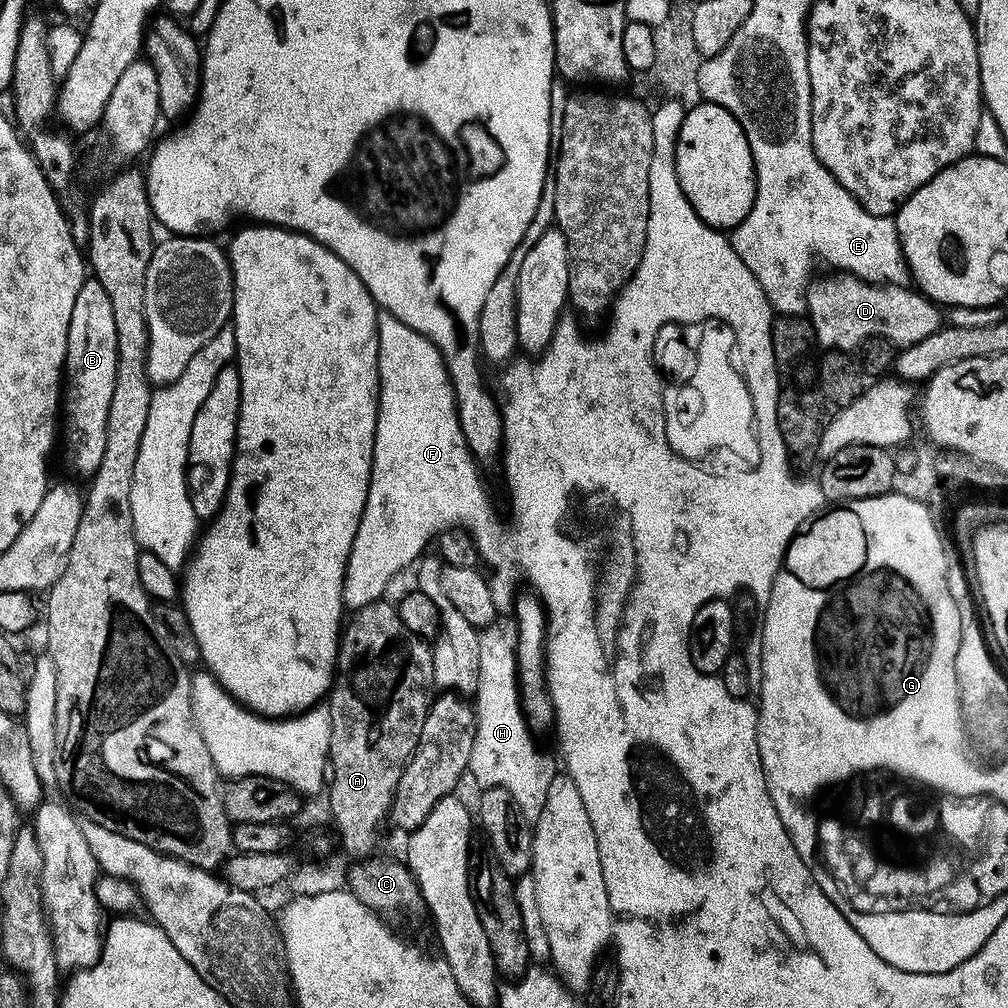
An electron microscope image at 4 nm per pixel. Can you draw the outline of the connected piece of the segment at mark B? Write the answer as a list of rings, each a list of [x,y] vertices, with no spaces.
[[[86,278],[74,300],[67,328],[66,394],[62,408],[62,434],[69,445],[73,466],[85,476],[96,472],[106,450],[106,428],[110,400],[114,392],[117,368],[117,338],[114,312],[104,286],[95,278]]]

